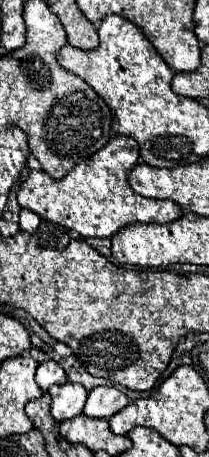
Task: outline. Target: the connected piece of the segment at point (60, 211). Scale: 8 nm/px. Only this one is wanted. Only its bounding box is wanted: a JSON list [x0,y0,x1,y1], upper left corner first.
[18,136,182,238]

